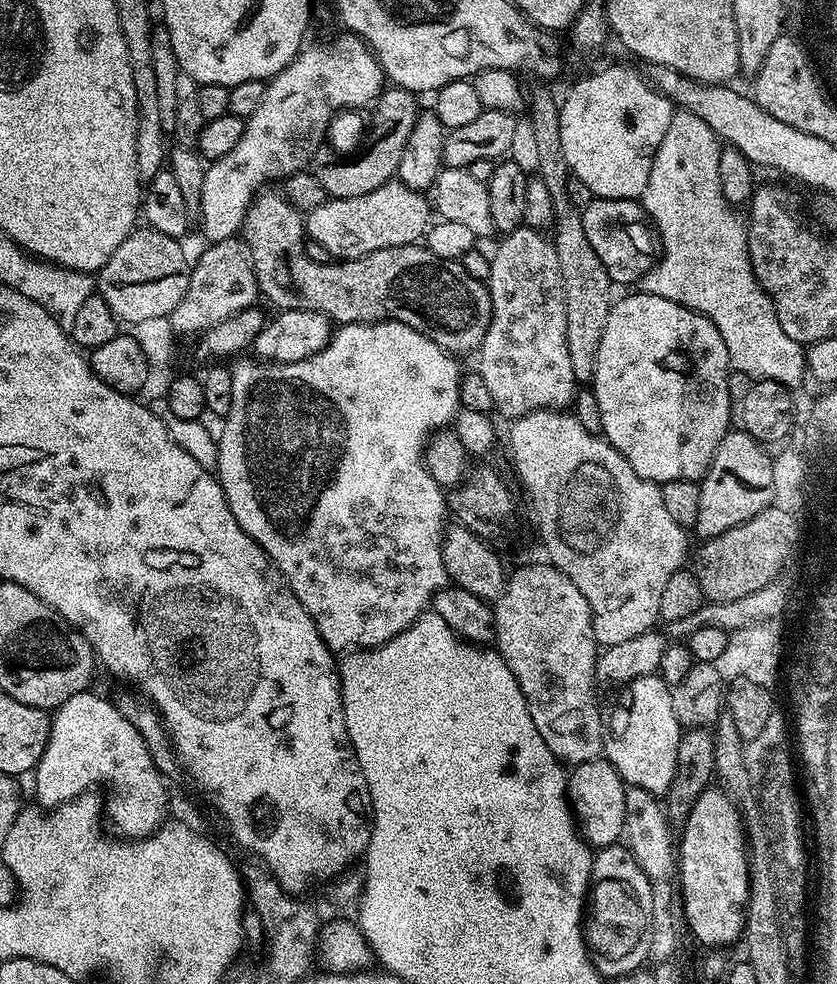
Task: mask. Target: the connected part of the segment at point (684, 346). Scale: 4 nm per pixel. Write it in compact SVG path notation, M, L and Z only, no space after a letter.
M639 290L632 291L629 296L624 296L621 300L619 297L613 303L610 318L606 318L606 330L602 330L602 346L598 346L598 358L594 362L590 389L598 400L602 435L614 446L614 450L618 450L618 454L622 454L622 458L626 458L626 462L630 462L630 466L634 466L634 474L642 478L652 480L658 485L671 480L699 481L708 471L710 462L731 425L730 394L728 393L730 365L726 342L722 342L722 334L718 334L718 326L714 326L714 322L710 322L710 318L706 318L701 312L690 310L678 302L670 302L670 298L658 298L654 294Z

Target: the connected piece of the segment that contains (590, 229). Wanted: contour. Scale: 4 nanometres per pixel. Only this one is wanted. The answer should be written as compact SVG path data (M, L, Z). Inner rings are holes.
M594 198L580 213L582 230L586 230L586 238L590 246L594 246L594 254L606 266L606 274L613 285L635 285L658 259L658 237L653 225L644 211L643 203L636 200L602 200Z

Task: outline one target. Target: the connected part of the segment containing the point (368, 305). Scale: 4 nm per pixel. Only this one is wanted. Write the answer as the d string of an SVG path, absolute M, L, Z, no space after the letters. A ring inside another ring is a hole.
M261 190L257 192L256 197L252 199L252 205L248 208L248 213L244 218L244 227L242 229L242 239L244 242L244 247L248 250L248 258L252 263L252 273L254 274L254 278L256 279L256 287L258 289L259 295L264 295L266 299L269 300L270 303L273 304L273 309L283 310L285 308L305 308L306 310L314 310L315 312L321 312L323 316L327 316L329 320L335 322L337 325L343 326L345 324L377 324L379 320L397 320L398 322L402 322L406 326L410 326L414 330L418 330L418 334L426 334L426 338L430 338L430 342L434 342L438 345L438 347L443 348L446 352L451 352L453 354L461 354L460 352L472 352L475 353L477 349L479 349L480 344L486 338L486 334L488 333L488 327L490 326L490 318L492 317L492 299L490 298L490 294L488 293L488 285L483 280L479 280L478 278L470 278L470 274L466 274L466 270L462 270L462 266L460 265L459 260L447 260L446 258L438 258L438 254L434 254L430 251L423 243L417 242L414 244L407 244L406 246L402 246L401 248L383 248L382 250L374 250L370 254L366 254L365 256L359 256L358 258L354 258L353 260L336 260L333 263L327 264L326 262L314 262L310 258L306 258L306 254L304 253L304 242L306 239L306 233L304 231L304 221L305 217L299 212L298 209L288 201L287 195L283 191L280 192L268 192L269 190Z

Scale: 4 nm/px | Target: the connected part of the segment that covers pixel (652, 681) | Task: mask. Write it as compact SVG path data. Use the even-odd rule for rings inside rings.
M658 674L630 681L620 696L620 705L607 717L603 733L603 755L618 770L625 785L641 787L650 795L663 797L674 782L678 762L678 742L682 725L674 714L672 688Z

